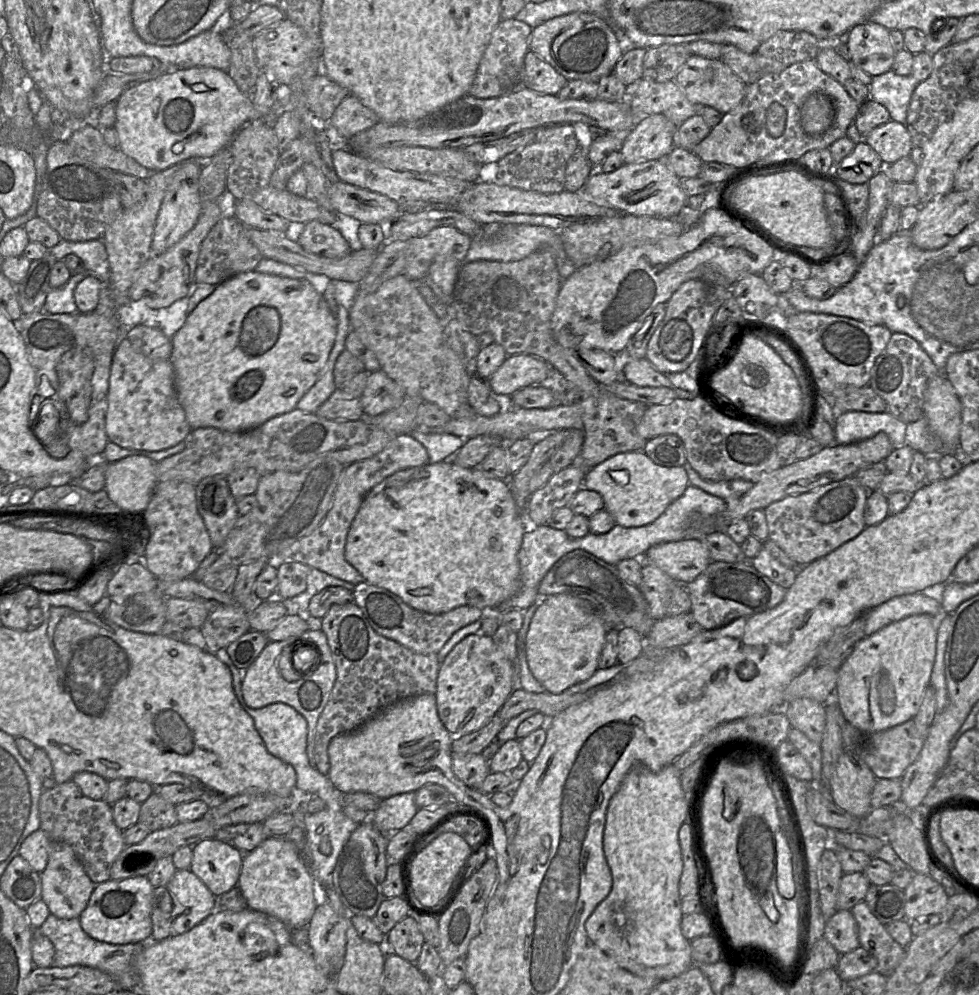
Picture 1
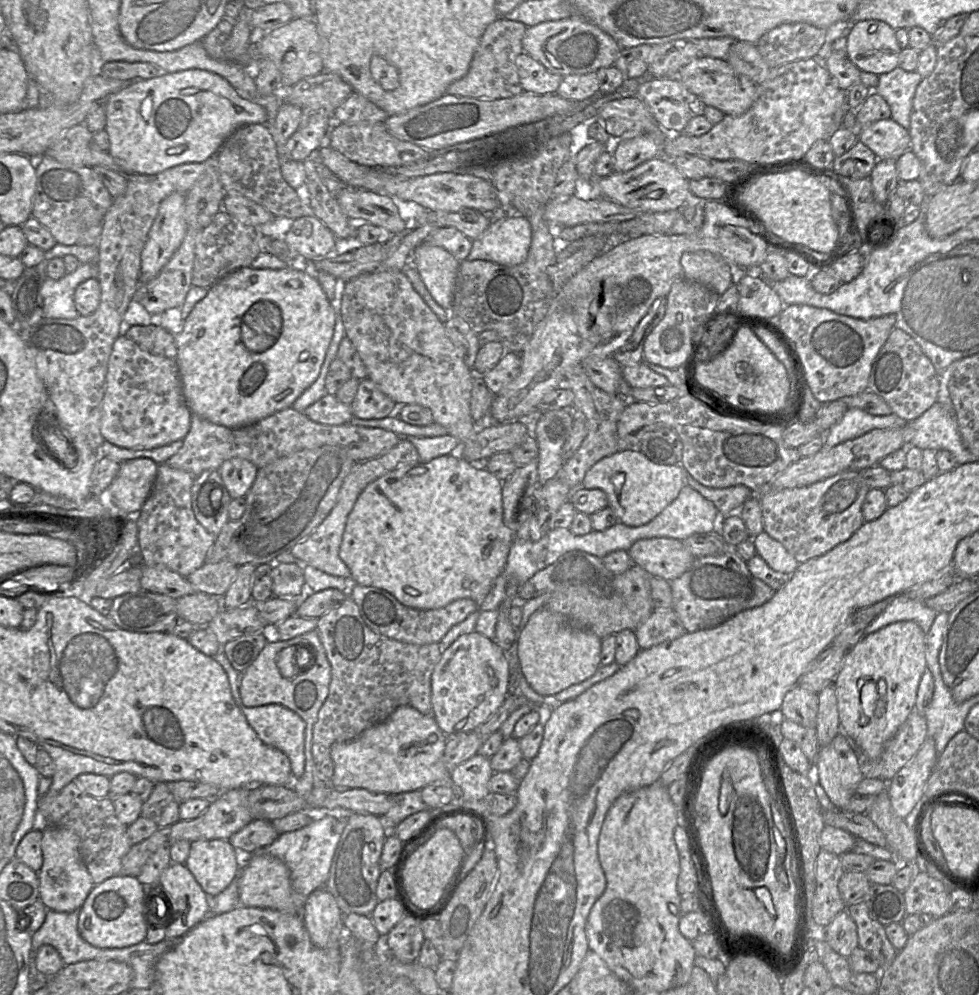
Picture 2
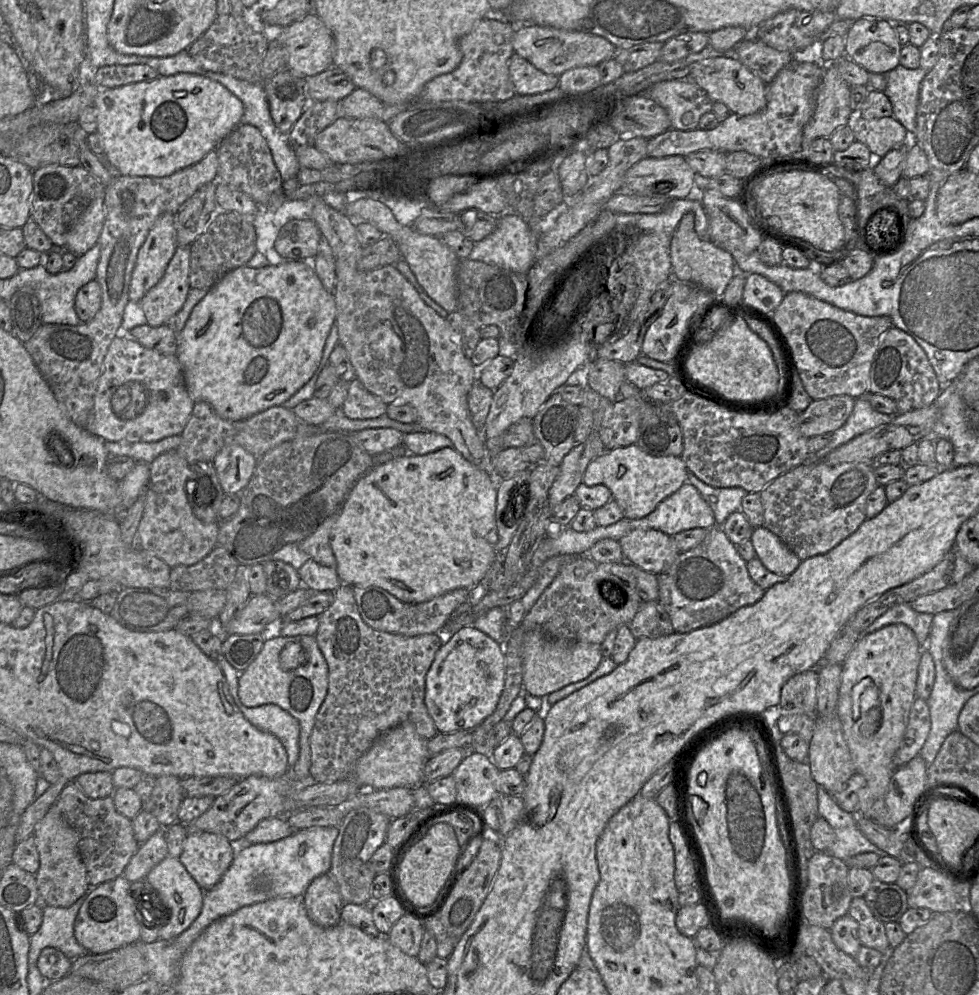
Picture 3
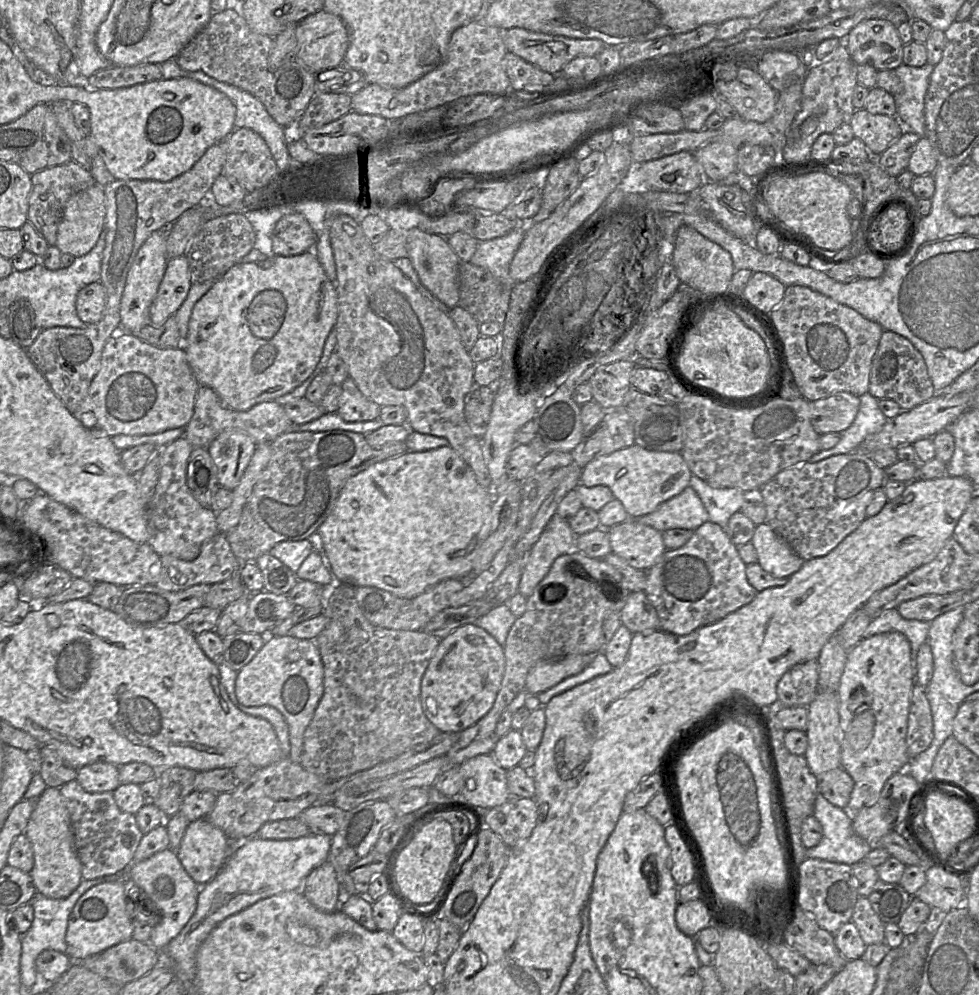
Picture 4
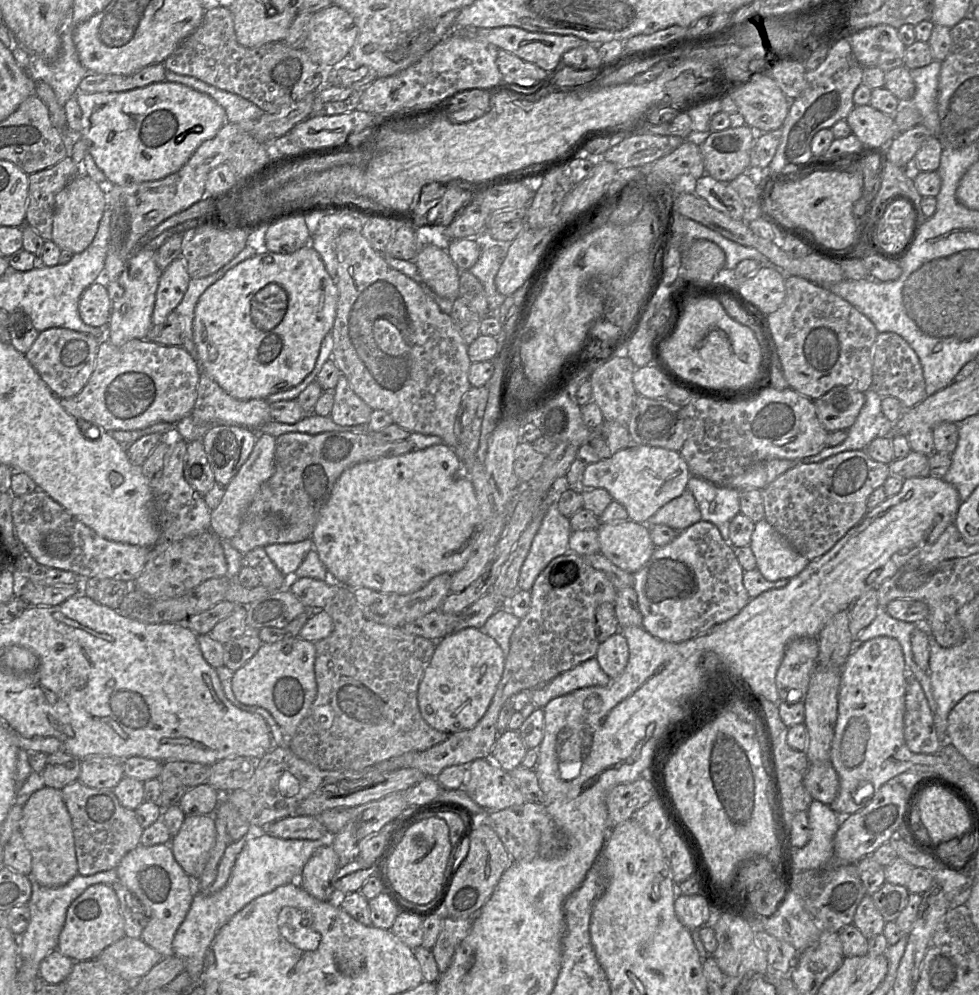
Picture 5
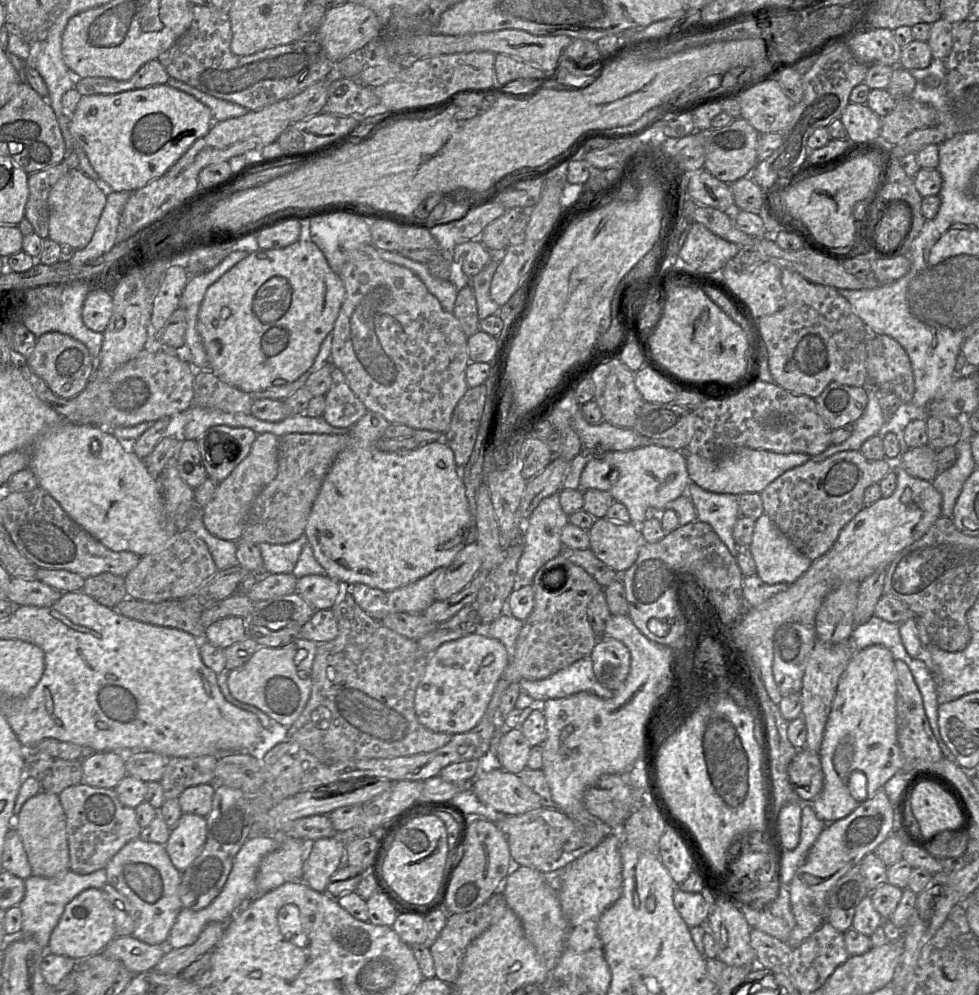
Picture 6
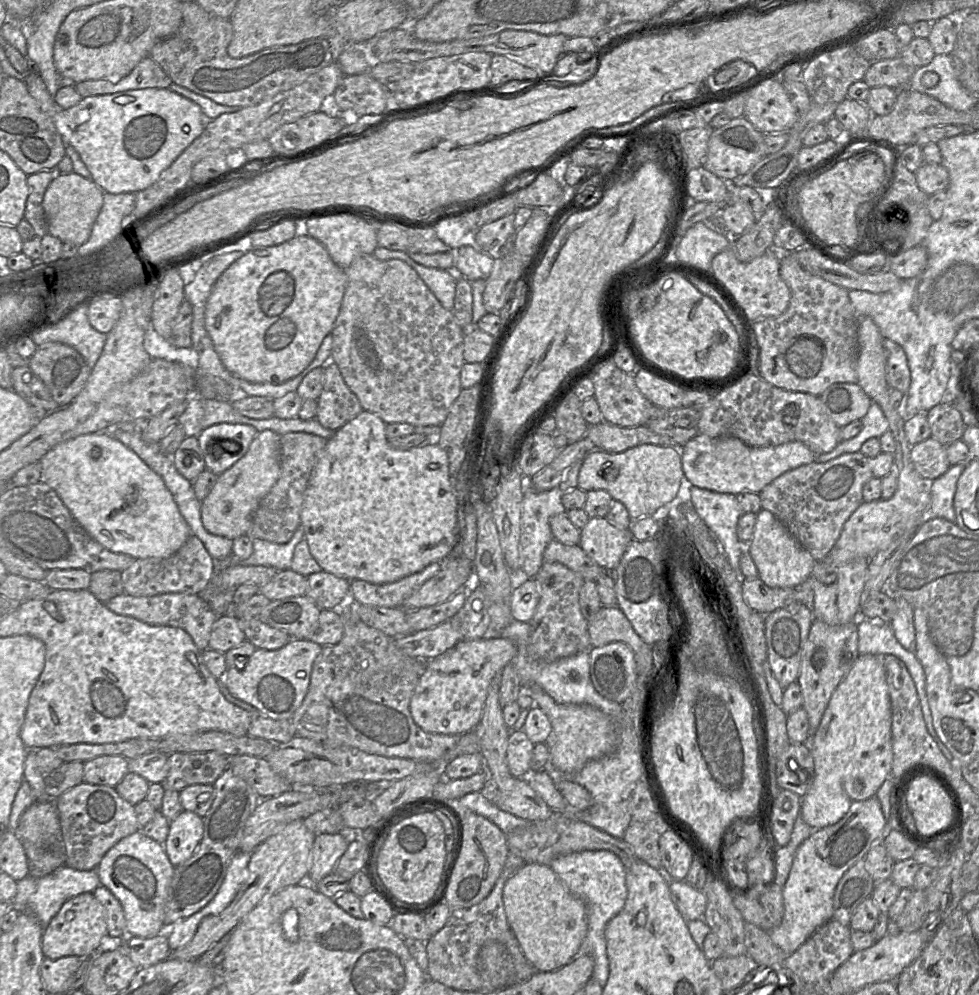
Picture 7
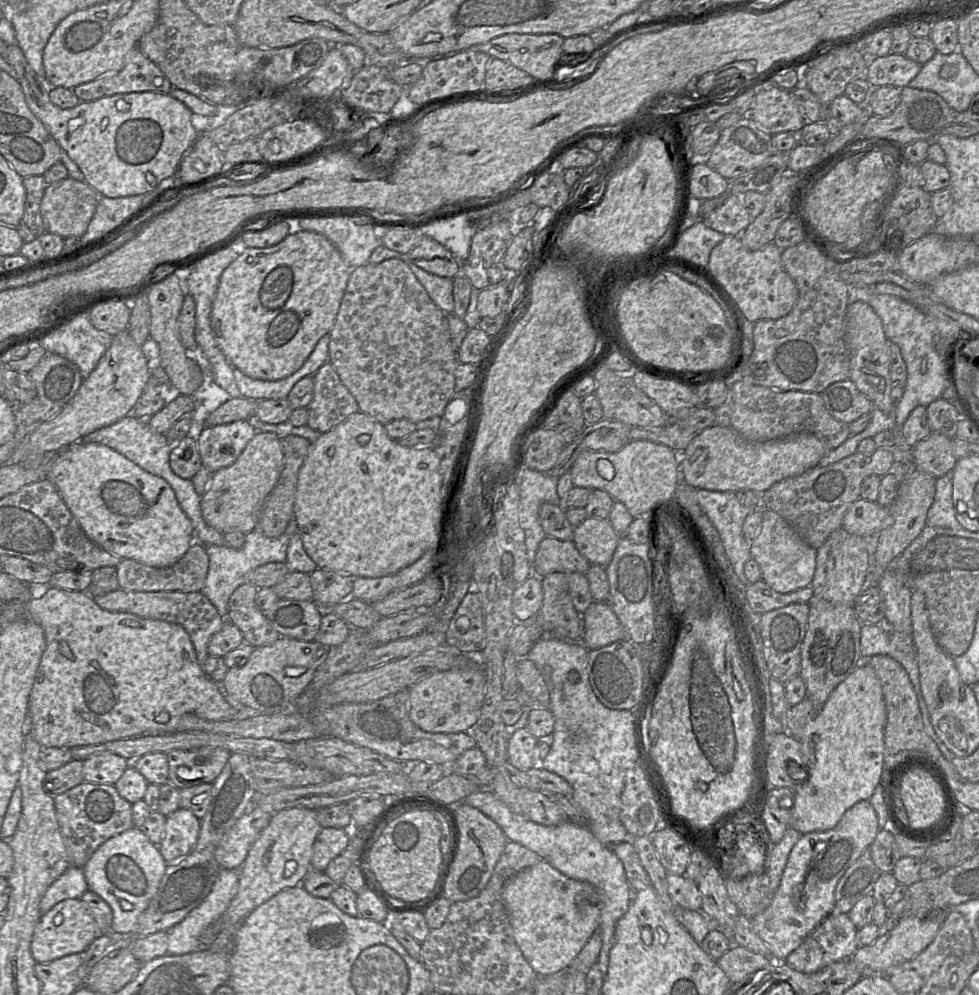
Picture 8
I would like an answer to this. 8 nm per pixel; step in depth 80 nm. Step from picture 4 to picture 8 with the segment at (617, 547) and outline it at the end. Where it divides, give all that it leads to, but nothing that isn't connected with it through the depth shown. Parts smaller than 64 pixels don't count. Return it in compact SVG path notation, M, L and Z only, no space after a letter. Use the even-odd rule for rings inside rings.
M587 517L574 527L573 542L591 564L605 567L610 563L621 535L608 519Z

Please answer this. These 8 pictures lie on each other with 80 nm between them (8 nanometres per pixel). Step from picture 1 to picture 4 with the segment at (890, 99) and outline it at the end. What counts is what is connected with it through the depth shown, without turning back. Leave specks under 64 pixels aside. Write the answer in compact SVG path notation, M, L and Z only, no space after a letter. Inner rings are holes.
M928 63L922 67L902 64L895 69L903 85L902 91L894 95L897 118L906 130L920 137L925 137L925 96L933 70L934 66Z

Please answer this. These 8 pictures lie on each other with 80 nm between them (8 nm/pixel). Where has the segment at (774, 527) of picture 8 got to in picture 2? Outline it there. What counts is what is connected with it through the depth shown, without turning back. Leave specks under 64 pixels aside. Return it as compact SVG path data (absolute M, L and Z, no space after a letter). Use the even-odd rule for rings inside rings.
M765 531L752 538L756 554L775 571L791 575L799 563L794 556L777 540Z

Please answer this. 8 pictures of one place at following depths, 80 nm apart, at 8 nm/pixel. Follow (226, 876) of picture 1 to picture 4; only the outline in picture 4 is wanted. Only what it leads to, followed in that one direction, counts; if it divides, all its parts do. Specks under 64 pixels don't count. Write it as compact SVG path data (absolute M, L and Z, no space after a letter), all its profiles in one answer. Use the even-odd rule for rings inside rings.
M202 818L188 824L175 851L186 872L203 886L217 876L231 855L231 841L221 829Z

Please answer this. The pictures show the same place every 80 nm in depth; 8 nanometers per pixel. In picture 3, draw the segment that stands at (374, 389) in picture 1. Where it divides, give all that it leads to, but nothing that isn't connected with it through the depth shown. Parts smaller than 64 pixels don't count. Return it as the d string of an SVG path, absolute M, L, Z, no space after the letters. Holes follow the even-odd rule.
M354 379L349 382L348 395L340 410L350 419L372 419L384 415L387 407L381 398Z

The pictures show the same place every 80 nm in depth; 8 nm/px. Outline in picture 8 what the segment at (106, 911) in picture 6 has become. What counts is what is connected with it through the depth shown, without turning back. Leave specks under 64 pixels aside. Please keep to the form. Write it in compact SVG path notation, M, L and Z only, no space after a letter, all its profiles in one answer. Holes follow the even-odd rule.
M66 899L42 914L35 926L31 953L36 963L49 963L61 957L84 952L100 936L100 928L89 907L79 899Z

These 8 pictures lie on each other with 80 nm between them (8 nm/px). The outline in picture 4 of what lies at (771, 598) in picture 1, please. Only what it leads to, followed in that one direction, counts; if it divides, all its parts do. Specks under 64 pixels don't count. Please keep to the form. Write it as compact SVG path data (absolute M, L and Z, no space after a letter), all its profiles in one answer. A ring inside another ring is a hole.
M707 521L693 531L685 545L664 552L659 561L646 571L644 590L657 611L659 630L688 635L725 618L754 599L758 592L748 582L746 564L737 550L718 524Z

